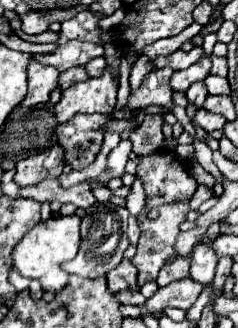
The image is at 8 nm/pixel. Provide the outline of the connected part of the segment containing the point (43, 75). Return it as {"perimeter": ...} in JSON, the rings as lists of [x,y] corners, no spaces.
{"perimeter":[[[34,57],[28,63],[28,93],[22,101],[24,107],[34,107],[38,103],[46,103],[50,99],[50,93],[58,87],[60,71],[52,65],[42,65]]]}

